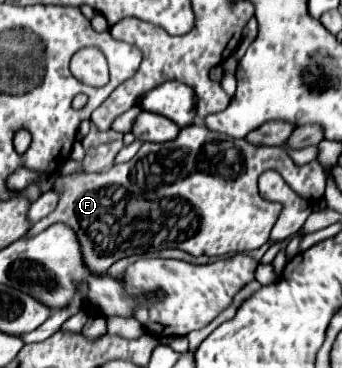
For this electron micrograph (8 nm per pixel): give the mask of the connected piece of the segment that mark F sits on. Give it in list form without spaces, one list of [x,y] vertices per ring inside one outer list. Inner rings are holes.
[[[187,126],[171,142],[163,142],[163,144],[143,142],[143,146],[139,148],[139,152],[131,162],[115,164],[109,172],[101,172],[101,174],[81,172],[81,162],[69,158],[63,164],[61,174],[71,174],[71,176],[59,174],[53,182],[53,190],[59,192],[57,208],[49,216],[45,216],[41,222],[33,224],[25,236],[27,238],[35,236],[55,222],[69,224],[79,236],[85,264],[95,272],[101,272],[101,270],[105,272],[113,262],[125,256],[159,252],[165,248],[179,248],[193,256],[201,256],[201,254],[225,256],[225,254],[257,250],[269,242],[271,228],[275,226],[281,214],[281,204],[259,198],[257,178],[265,170],[277,170],[283,176],[283,180],[293,190],[299,190],[299,196],[305,200],[323,198],[325,176],[317,160],[305,166],[295,166],[289,154],[279,146],[275,148],[253,146],[245,140],[235,140],[235,138],[229,138],[227,134],[211,132],[205,126]]]

